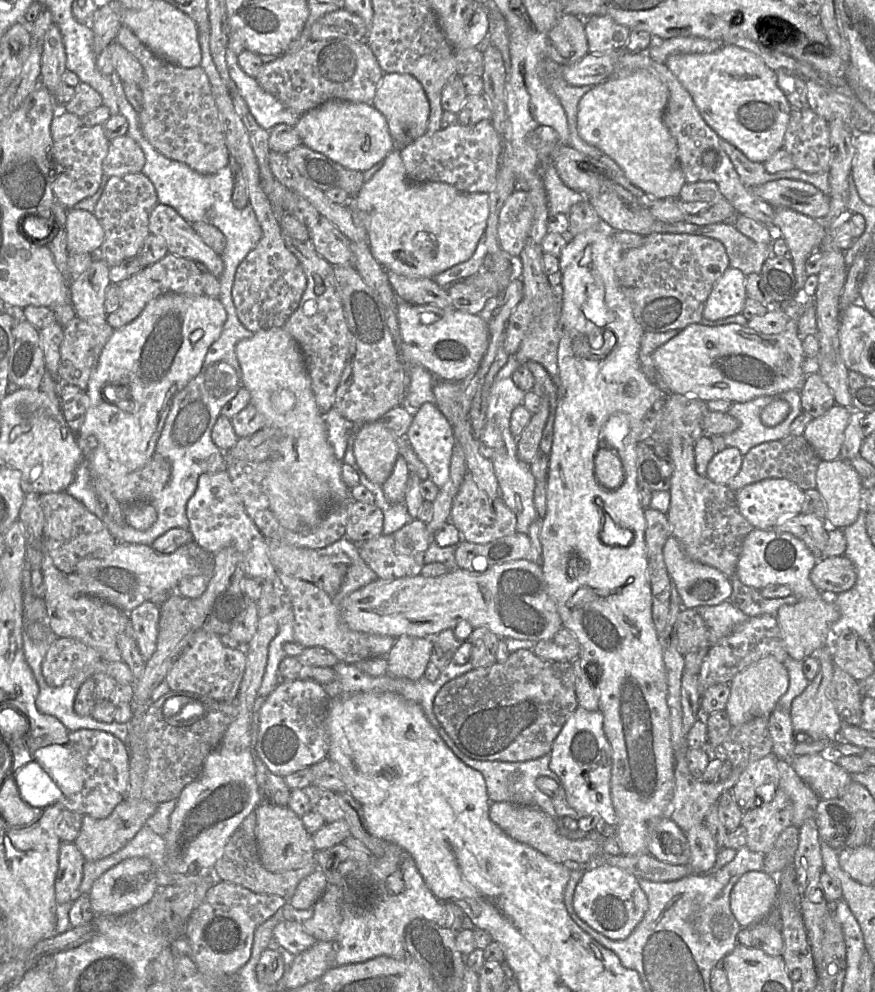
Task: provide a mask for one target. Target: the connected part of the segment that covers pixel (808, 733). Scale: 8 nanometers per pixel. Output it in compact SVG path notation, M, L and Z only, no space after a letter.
M830 640L826 645L818 649L814 656L819 662L819 671L802 694L794 699L790 709L794 738L794 757L830 751L831 747L838 742L838 733L843 724L836 711L834 702L830 698L830 684L834 668Z

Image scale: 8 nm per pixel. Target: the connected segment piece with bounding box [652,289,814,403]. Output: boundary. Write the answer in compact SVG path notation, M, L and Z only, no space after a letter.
M804 289L799 290L791 303L784 308L790 320L786 329L779 334L764 334L740 324L727 324L708 327L692 323L652 354L656 368L656 385L665 392L694 396L704 402L710 400L729 400L733 403L747 402L760 396L775 395L790 390L800 390L806 375L802 363L806 358L803 350L803 339L798 333L798 320L808 306L814 303Z

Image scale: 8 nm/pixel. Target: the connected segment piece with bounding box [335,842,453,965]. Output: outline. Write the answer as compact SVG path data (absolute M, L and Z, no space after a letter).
M394 843L386 844L383 855L368 866L358 866L344 880L342 890L342 921L335 940L335 965L362 963L387 956L402 959L407 956L404 947L404 931L415 919L424 919L445 928L451 928L453 916L445 907L445 902L437 899L426 886L412 856Z

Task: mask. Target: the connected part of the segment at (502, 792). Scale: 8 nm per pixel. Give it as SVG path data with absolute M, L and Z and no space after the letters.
M438 725L437 732L446 746L453 752L453 754L461 760L468 767L479 771L485 780L487 793L490 799L490 802L501 802L501 801L510 801L516 804L526 804L528 806L536 806L541 809L551 818L553 818L560 829L559 826L559 818L555 812L552 798L543 793L536 786L536 779L540 776L546 776L553 779L560 787L563 787L563 784L560 778L550 770L550 761L551 761L551 753L530 761L525 762L502 762L502 761L481 761L475 760L463 752L459 750L459 748L455 745L455 743L448 736L443 727Z

